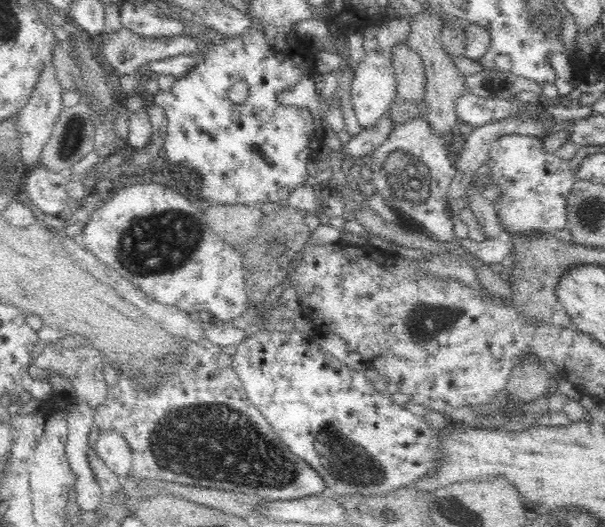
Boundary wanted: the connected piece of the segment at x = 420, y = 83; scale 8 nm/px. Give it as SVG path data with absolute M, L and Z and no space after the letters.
M404 40L392 48L392 58L397 100L416 103L424 100L427 78L424 61L418 52Z

